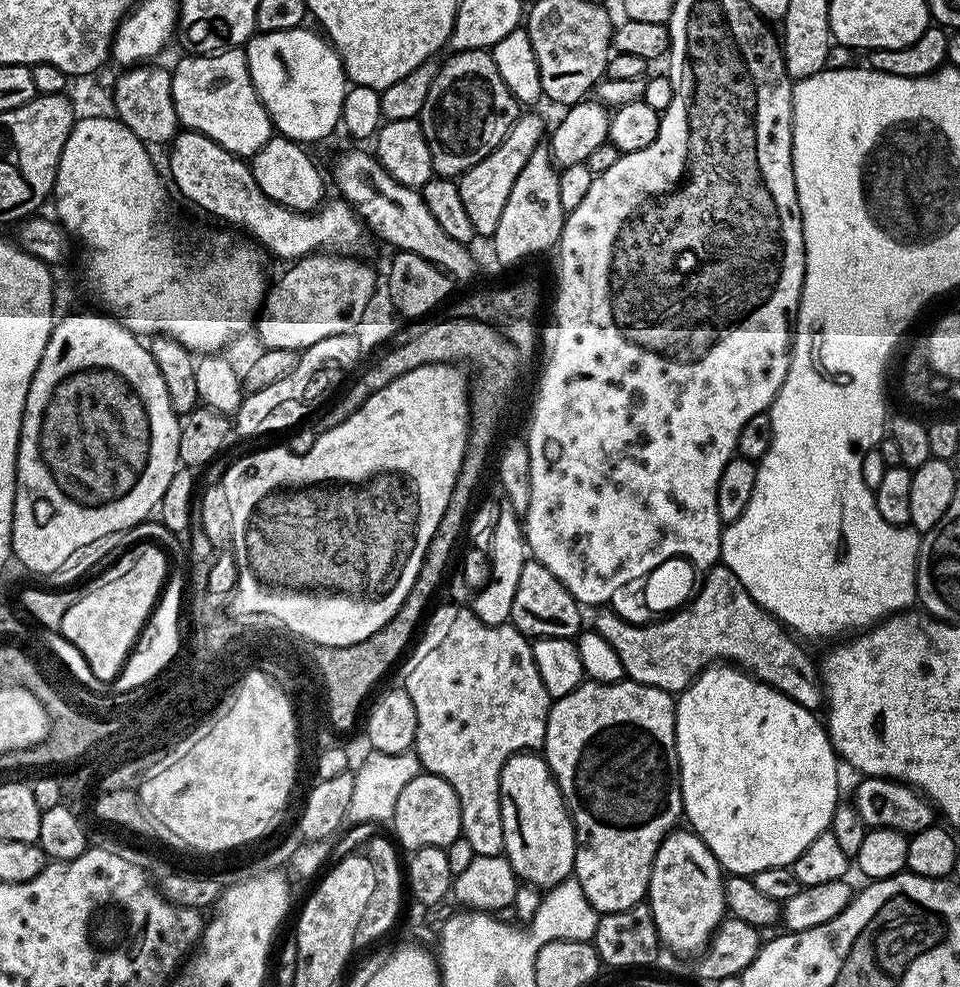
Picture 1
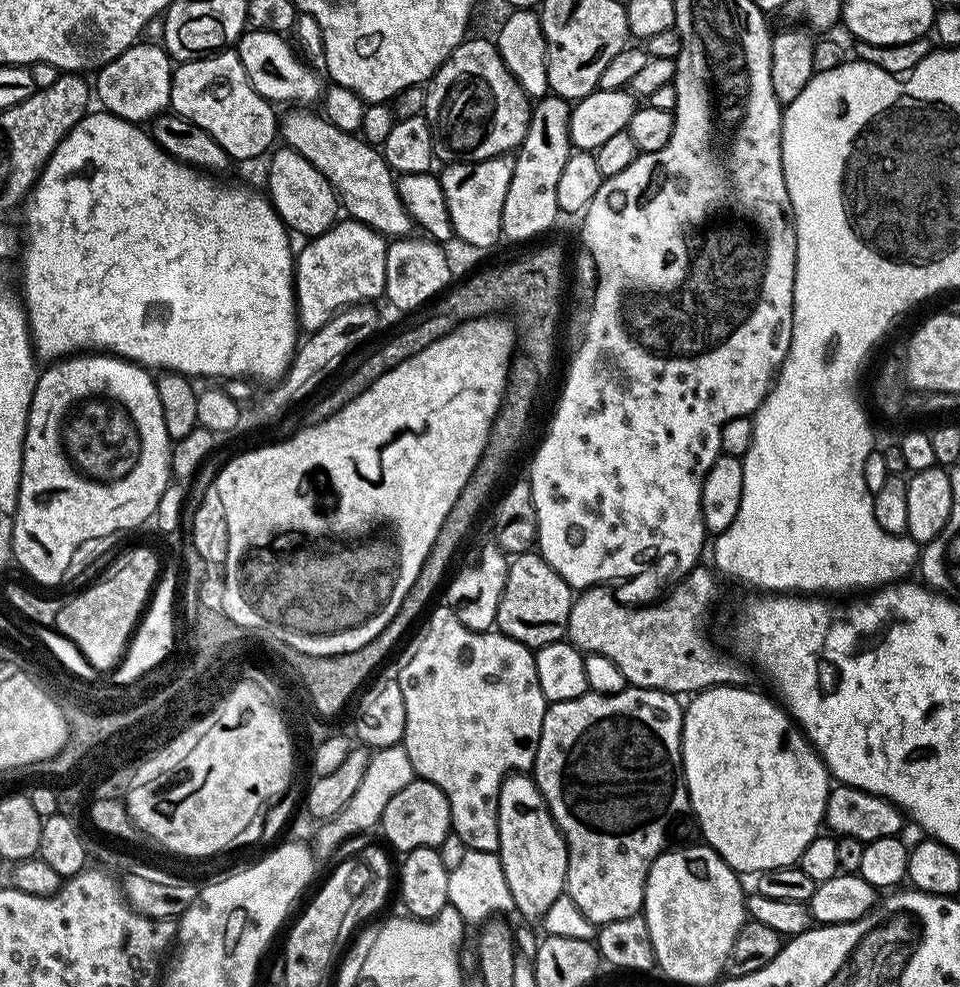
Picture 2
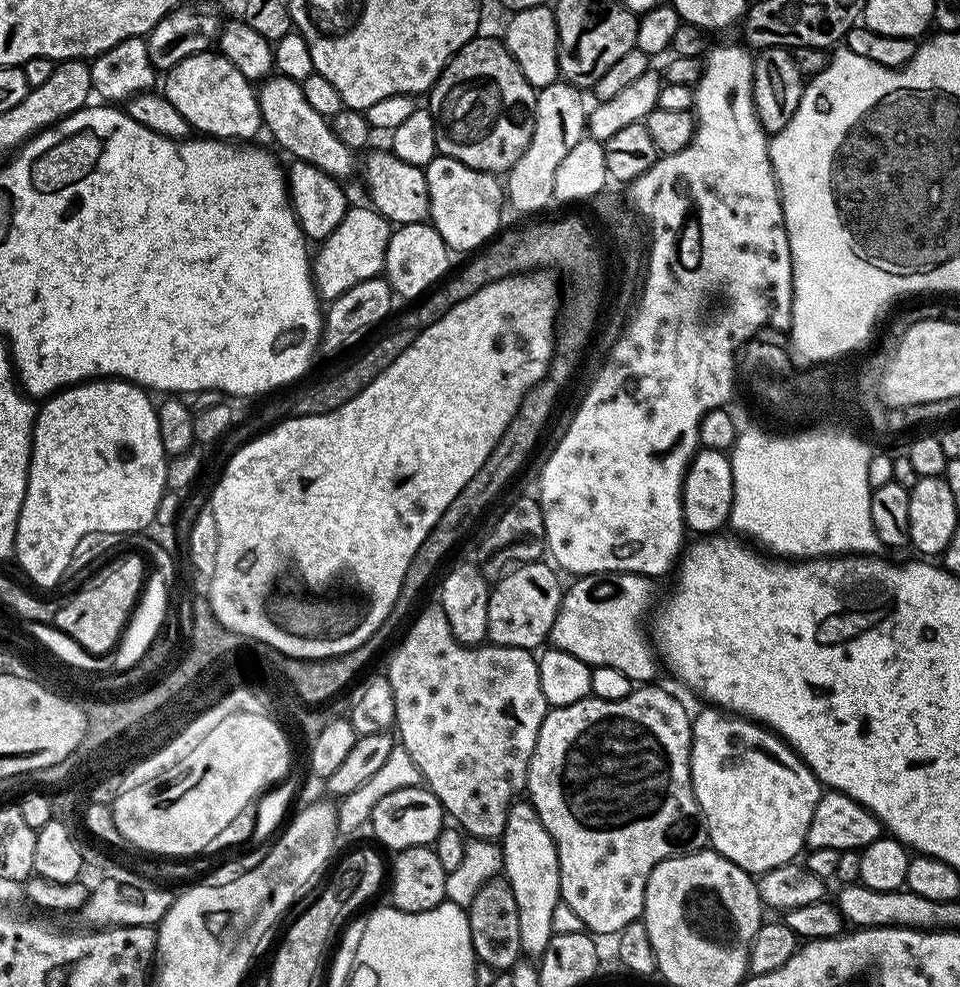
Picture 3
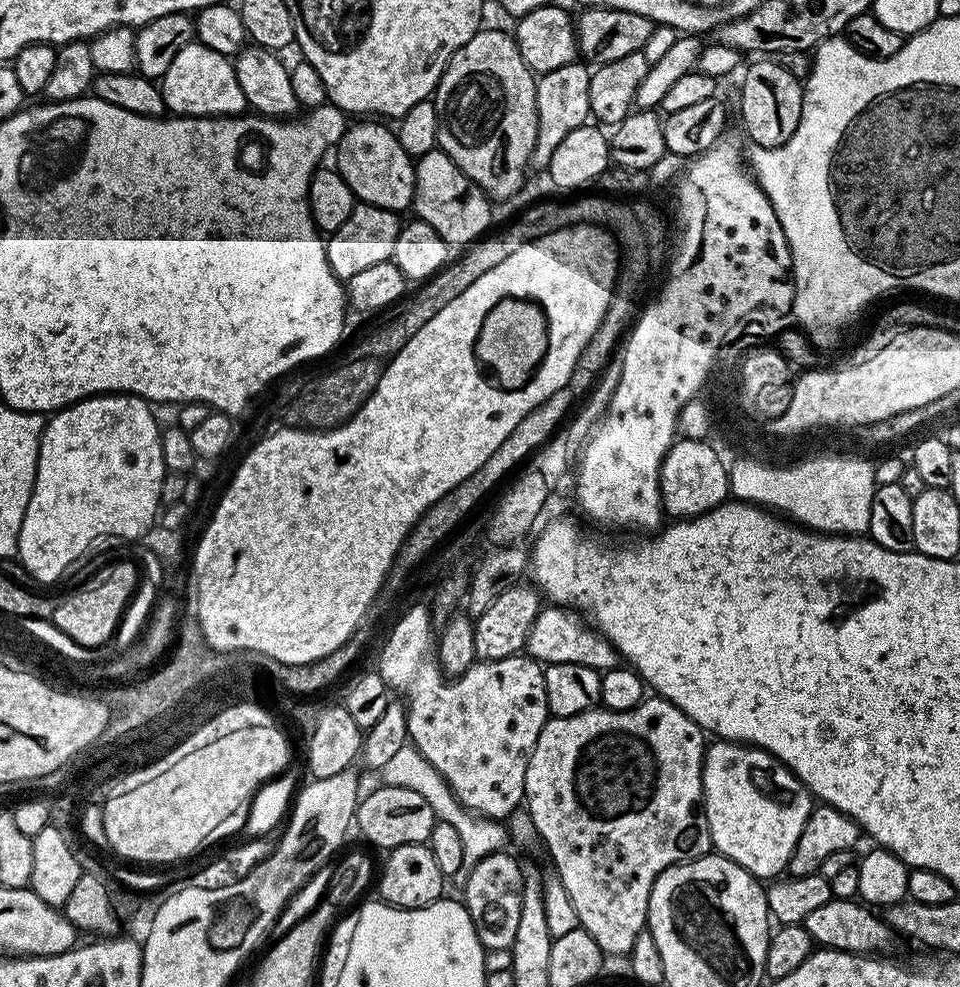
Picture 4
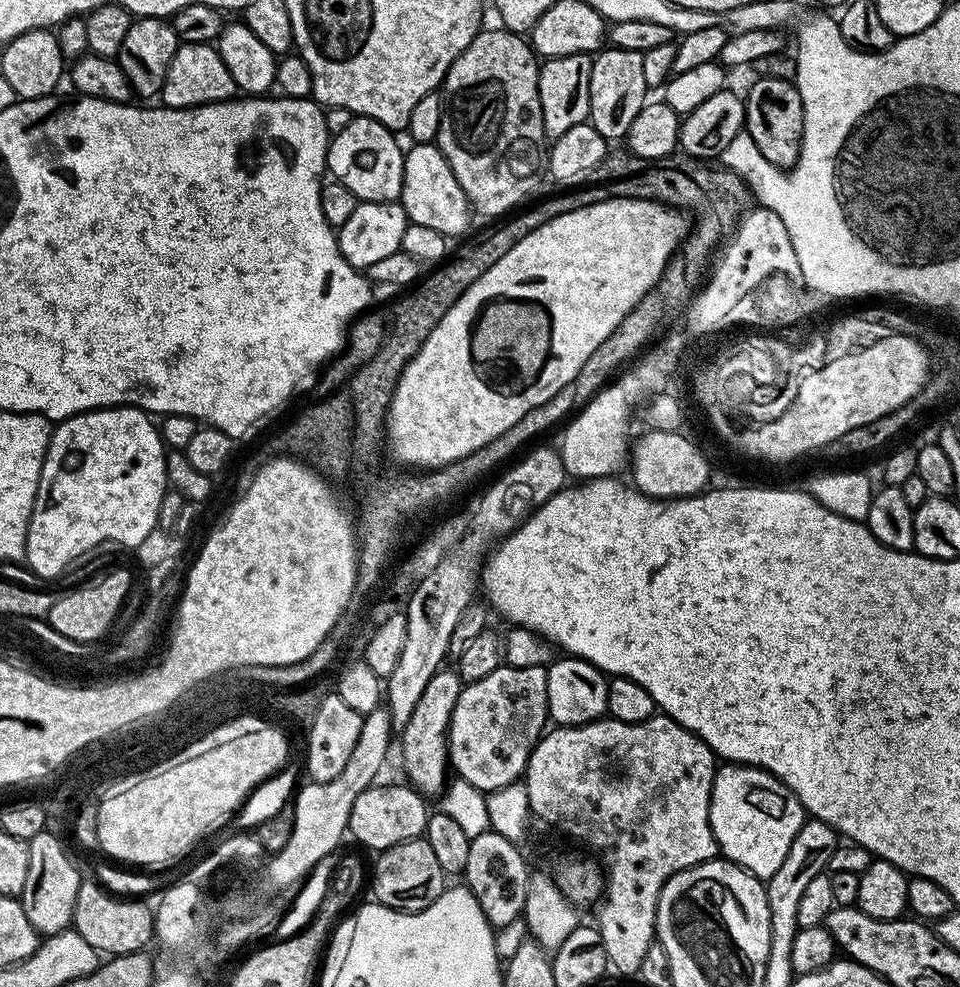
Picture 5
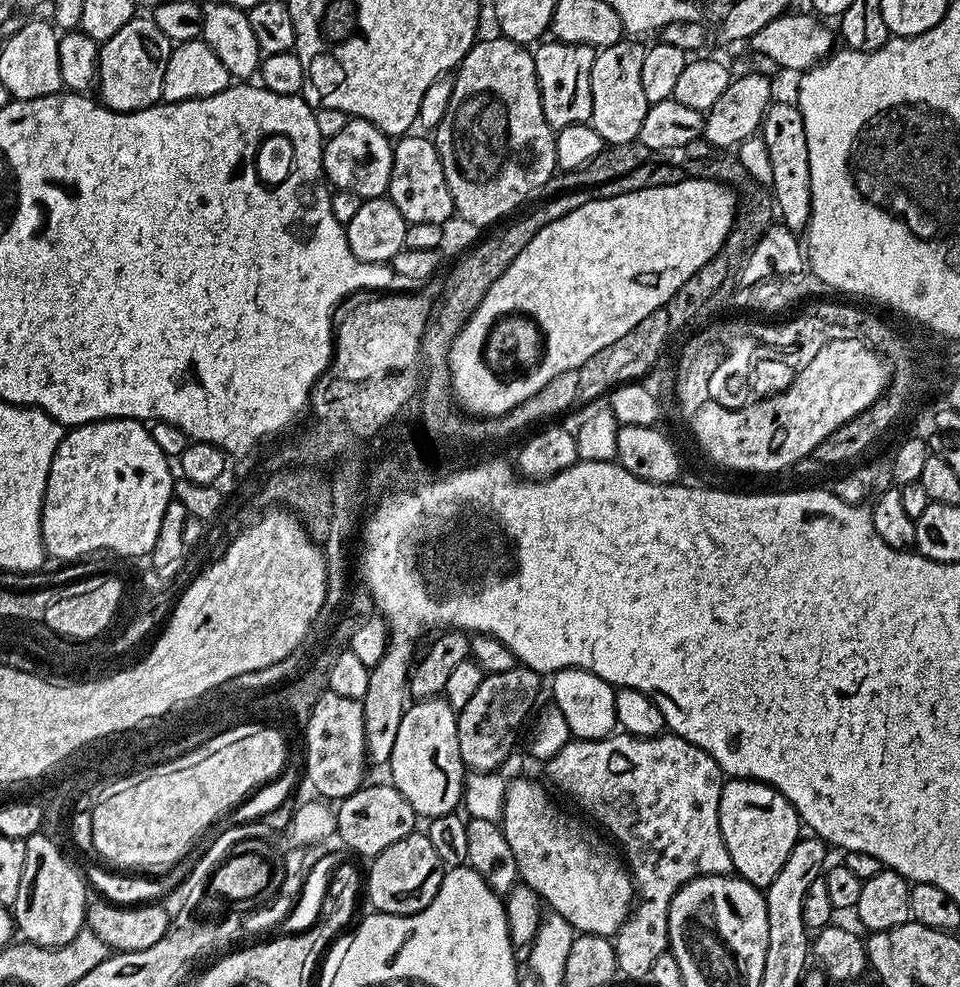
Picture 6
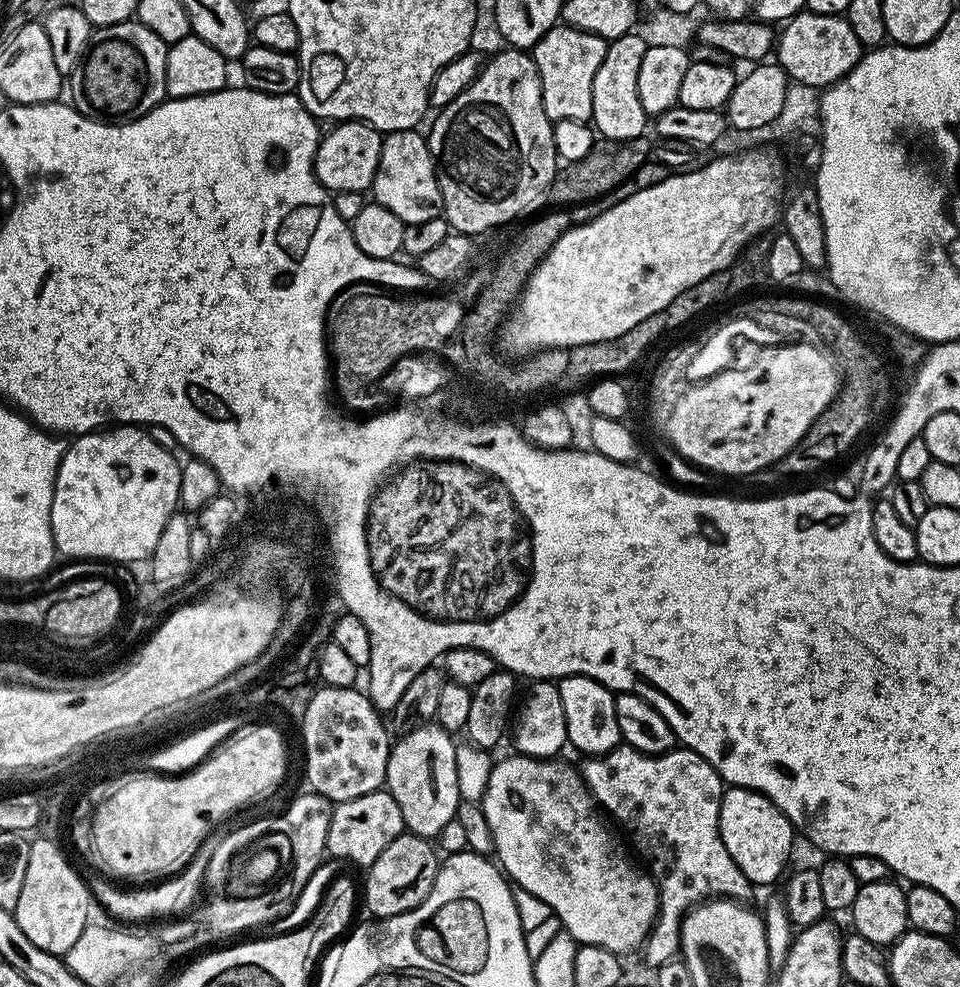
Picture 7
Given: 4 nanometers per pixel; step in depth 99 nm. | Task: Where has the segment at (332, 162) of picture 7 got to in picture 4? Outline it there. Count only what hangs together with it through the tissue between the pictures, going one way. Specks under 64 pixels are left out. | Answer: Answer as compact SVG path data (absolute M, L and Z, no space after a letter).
M376 123L380 124L356 124L353 128L352 125L345 127L344 135L334 145L334 153L336 152L334 167L346 182L346 186L350 186L357 201L373 204L397 214L404 214L407 208L409 211L413 207L416 199L416 165L413 157L408 156L406 150L402 150L395 131L384 125L387 123Z

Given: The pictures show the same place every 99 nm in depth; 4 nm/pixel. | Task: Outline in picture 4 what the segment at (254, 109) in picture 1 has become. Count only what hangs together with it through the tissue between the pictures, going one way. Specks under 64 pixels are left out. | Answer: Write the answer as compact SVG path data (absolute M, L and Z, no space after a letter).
M199 42L187 44L185 48L178 50L178 54L174 54L174 62L170 62L166 74L160 77L158 87L164 99L165 109L178 116L239 116L246 108L233 61Z

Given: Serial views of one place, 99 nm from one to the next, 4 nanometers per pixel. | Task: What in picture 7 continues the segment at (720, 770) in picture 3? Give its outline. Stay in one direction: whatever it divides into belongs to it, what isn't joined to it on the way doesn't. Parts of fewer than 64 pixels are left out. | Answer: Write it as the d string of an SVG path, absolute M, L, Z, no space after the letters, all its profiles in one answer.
M725 787L720 803L720 837L726 850L730 850L730 858L734 858L753 885L772 884L780 875L785 875L784 867L792 852L792 836L792 824L768 796L748 788Z

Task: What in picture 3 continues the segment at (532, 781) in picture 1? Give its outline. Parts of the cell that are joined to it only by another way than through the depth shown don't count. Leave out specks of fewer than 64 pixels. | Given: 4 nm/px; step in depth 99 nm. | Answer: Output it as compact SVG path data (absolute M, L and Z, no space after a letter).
M527 802L513 803L508 810L502 837L504 849L503 879L514 890L514 902L518 902L518 938L520 950L525 957L538 958L550 946L556 932L554 910L562 903L560 899L560 871L558 850L542 826L542 818Z

